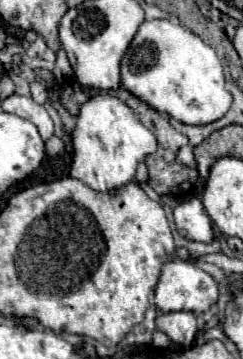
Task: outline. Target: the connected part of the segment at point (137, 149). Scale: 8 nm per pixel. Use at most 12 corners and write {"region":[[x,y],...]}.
{"region":[[110,93],[72,131],[72,177],[96,191],[134,181],[156,135]]}

